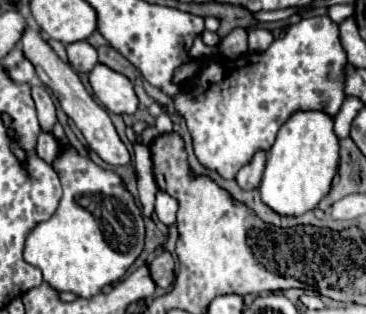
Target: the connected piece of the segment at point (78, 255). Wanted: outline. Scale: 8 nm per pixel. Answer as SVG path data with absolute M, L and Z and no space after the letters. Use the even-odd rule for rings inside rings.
M60 122L54 126L52 134L56 136L56 140L60 140L60 156L56 156L56 160L52 162L52 168L60 176L64 194L62 194L60 204L58 204L56 212L52 214L52 218L46 222L40 222L28 234L28 238L26 238L28 248L24 248L24 260L28 264L40 268L44 274L44 280L54 290L58 290L58 292L66 290L66 292L72 292L80 298L92 298L104 286L118 282L126 274L126 270L134 264L134 260L140 256L140 252L144 250L144 238L146 238L144 216L142 216L142 210L136 206L134 196L126 190L124 180L114 170L106 170L106 168L98 166L96 162L92 162L90 158L82 156L68 142L68 136L64 134L64 128ZM84 208L106 208L106 236L104 236L104 228L102 228L100 220Z

